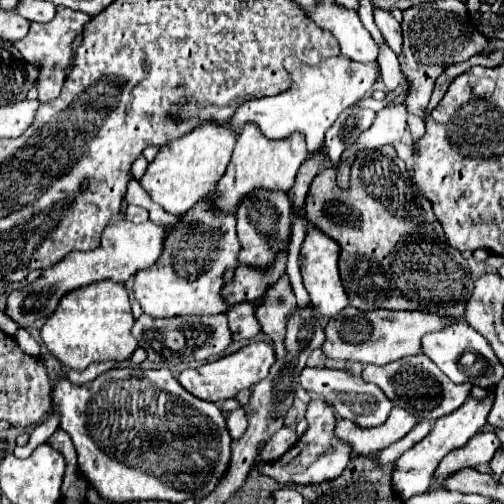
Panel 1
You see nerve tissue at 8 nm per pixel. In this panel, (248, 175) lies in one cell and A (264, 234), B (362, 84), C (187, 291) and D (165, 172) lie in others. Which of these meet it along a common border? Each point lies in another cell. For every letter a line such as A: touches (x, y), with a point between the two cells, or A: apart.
A: touches (260, 188)
B: touches (280, 138)
C: touches (217, 211)
D: touches (228, 162)

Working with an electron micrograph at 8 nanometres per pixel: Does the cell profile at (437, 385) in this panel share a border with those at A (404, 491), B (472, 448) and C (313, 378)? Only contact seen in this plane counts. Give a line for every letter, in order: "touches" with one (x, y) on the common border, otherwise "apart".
A: touches (455, 409)
B: apart
C: touches (379, 388)

